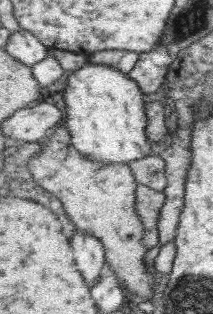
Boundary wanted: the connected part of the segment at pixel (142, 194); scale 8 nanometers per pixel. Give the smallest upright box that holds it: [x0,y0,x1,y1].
[136,185,165,248]

